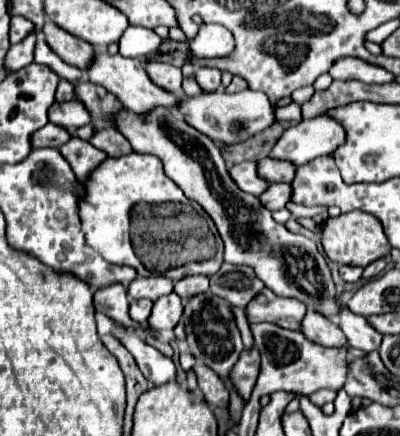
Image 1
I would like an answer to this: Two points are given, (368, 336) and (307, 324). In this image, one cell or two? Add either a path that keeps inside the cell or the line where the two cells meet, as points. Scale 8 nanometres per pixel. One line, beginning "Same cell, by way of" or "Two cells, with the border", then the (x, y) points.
Two cells, with the border (336, 321), (338, 327), (340, 327), (340, 329), (342, 329), (342, 331), (346, 334), (347, 346)

